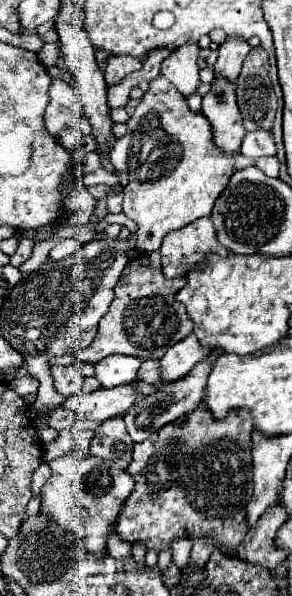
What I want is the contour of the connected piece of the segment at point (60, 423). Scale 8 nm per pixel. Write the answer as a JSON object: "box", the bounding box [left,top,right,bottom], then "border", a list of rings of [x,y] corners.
{"box":[48,407,76,431],"border":[[[58,407],[54,411],[54,415],[50,417],[50,421],[48,421],[48,425],[52,429],[56,429],[56,431],[62,431],[66,427],[72,427],[74,423],[76,423],[76,417],[74,417],[74,413],[68,413],[66,407]]]}

